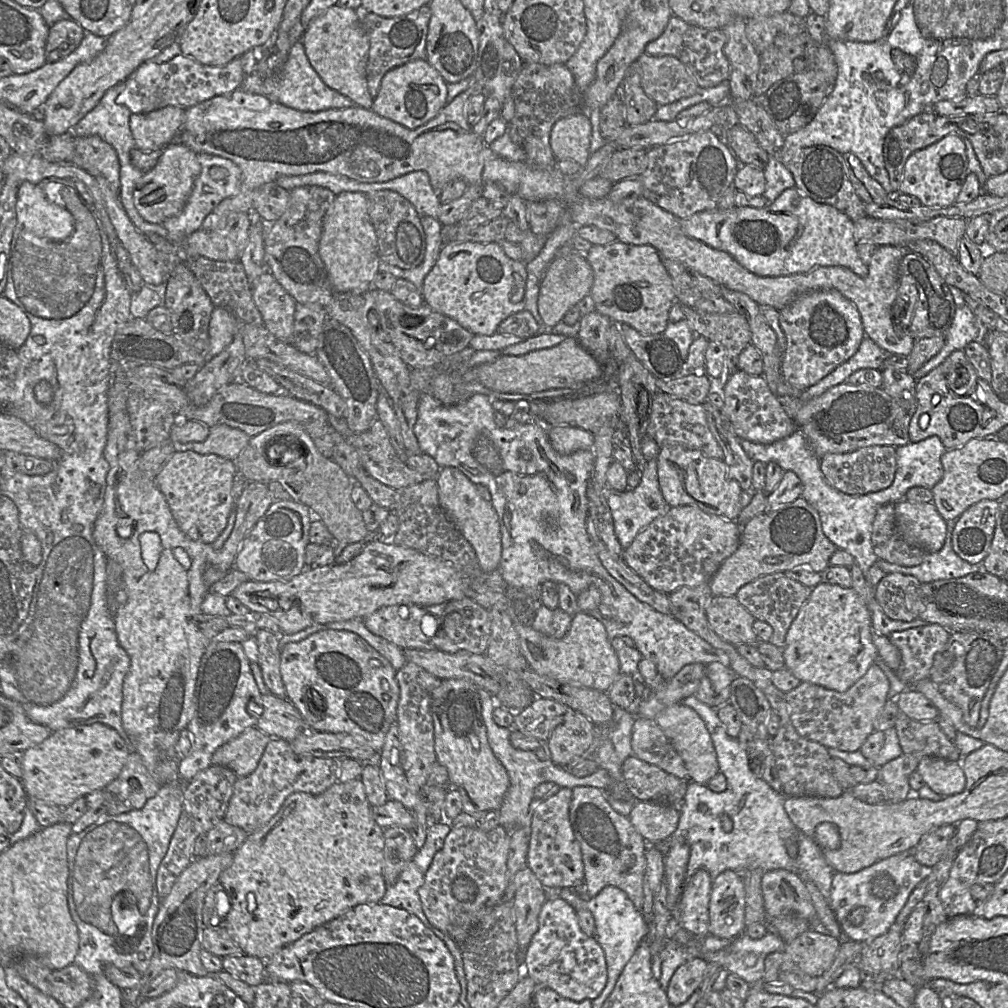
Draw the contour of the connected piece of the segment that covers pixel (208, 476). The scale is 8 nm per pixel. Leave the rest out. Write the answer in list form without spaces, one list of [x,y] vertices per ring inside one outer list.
[[[177,449],[162,465],[154,481],[165,497],[179,529],[191,540],[211,544],[226,527],[228,516],[234,509],[232,481],[236,473],[234,460],[215,454],[202,455],[192,450]]]

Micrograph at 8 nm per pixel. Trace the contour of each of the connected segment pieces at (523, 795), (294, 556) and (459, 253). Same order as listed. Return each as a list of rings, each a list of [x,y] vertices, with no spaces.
[[[478,688],[482,718],[487,730],[489,745],[500,763],[505,767],[509,776],[509,788],[504,796],[502,805],[499,809],[500,826],[504,827],[508,833],[514,828],[521,827],[525,832],[530,833],[530,805],[534,800],[535,788],[546,782],[552,782],[559,787],[574,788],[576,786],[591,786],[605,791],[611,784],[611,778],[608,772],[598,767],[595,772],[586,777],[576,777],[568,772],[566,767],[562,767],[553,763],[550,759],[540,761],[533,751],[524,751],[516,749],[510,742],[510,735],[513,728],[505,728],[498,726],[493,720],[493,711],[496,702],[494,696],[484,689]]]
[[[292,499],[275,500],[245,536],[234,561],[234,567],[248,579],[259,582],[289,581],[305,568],[305,548],[309,543],[311,510]]]
[[[451,242],[442,246],[435,264],[425,276],[422,296],[425,304],[433,310],[454,319],[471,333],[492,335],[505,318],[525,309],[526,282],[526,264],[521,260],[509,258],[500,243]]]

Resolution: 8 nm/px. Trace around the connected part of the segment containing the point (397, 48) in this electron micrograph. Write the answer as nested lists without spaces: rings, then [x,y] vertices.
[[[362,5],[357,7],[355,12],[369,40],[366,81],[368,91],[374,99],[380,88],[381,79],[387,71],[406,62],[425,58],[430,8],[425,5],[398,17],[382,17],[368,11]]]

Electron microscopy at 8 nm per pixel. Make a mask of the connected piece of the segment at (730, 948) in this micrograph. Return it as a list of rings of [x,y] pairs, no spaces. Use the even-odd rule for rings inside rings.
[[[743,932],[718,951],[706,951],[698,946],[698,954],[695,957],[704,959],[707,963],[717,963],[752,985],[764,981],[766,956],[783,951],[784,945],[785,942],[777,933],[766,932],[763,937],[753,939]]]

